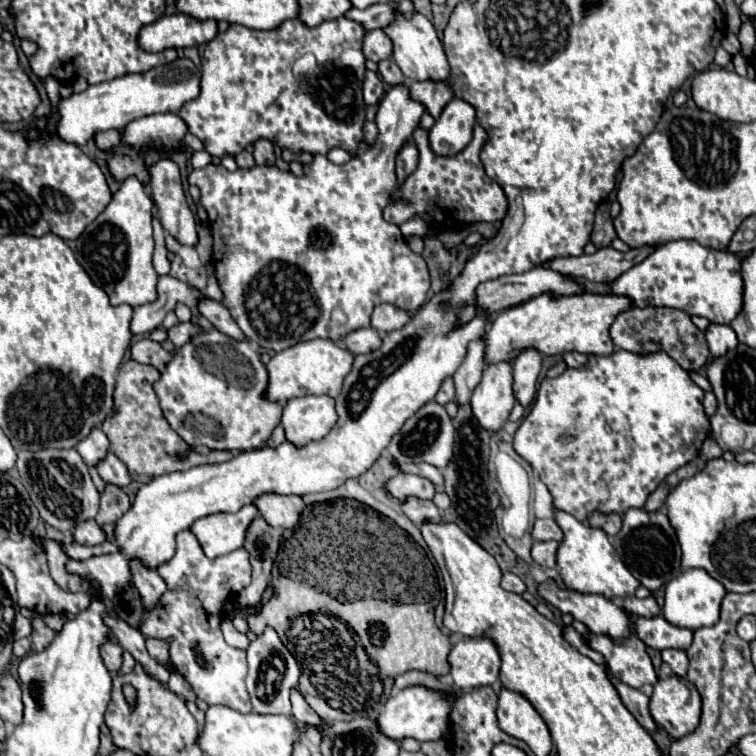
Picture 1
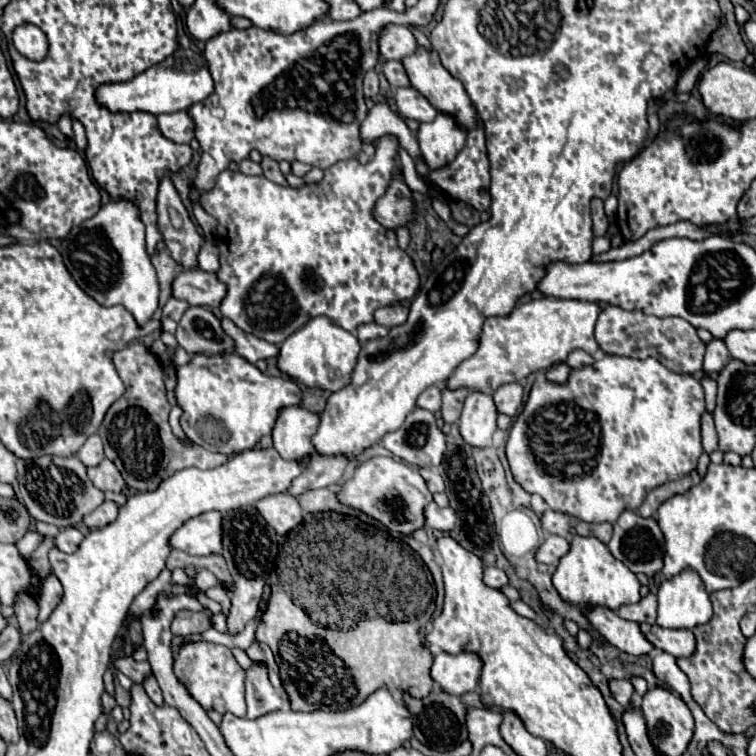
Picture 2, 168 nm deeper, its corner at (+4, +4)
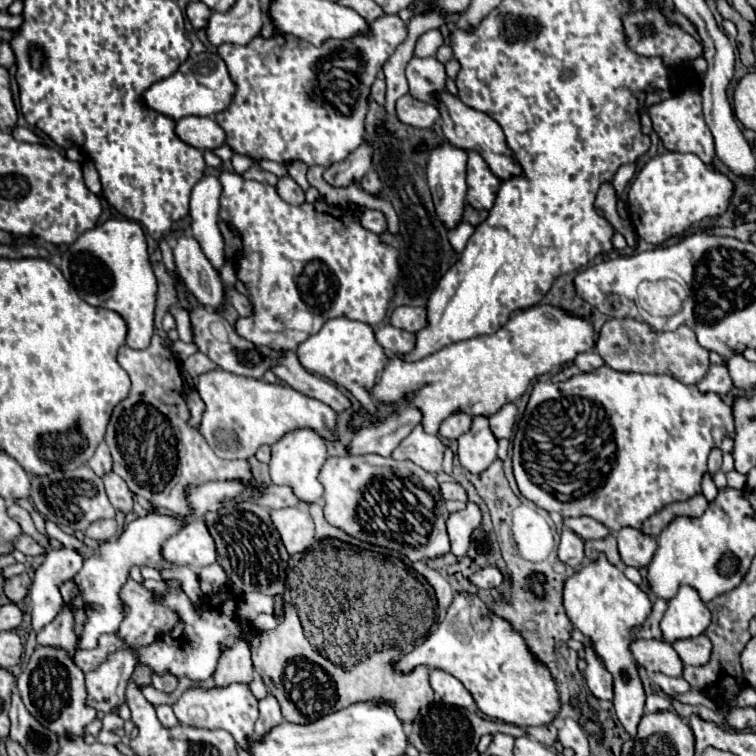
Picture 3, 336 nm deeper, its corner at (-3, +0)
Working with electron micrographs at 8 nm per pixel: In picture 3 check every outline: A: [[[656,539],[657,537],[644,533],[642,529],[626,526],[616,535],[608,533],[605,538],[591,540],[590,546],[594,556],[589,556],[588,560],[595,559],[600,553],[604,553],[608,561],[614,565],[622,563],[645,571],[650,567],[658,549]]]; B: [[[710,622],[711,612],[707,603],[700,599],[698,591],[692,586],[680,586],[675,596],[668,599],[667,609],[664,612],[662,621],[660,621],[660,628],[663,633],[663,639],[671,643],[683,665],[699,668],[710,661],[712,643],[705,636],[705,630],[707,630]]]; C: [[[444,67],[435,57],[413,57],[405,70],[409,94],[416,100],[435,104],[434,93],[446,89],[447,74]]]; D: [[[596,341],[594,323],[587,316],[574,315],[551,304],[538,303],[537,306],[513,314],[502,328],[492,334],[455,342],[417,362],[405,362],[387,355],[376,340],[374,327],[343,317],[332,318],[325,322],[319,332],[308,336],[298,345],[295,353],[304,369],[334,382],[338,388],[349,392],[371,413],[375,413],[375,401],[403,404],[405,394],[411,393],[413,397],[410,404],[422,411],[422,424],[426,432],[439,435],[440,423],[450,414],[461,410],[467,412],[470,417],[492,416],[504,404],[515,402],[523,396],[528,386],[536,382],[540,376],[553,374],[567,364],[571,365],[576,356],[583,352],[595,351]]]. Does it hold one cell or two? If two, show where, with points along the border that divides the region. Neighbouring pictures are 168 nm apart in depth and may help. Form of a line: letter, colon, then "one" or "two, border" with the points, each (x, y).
A: two, border (616, 535), (616, 544), (621, 562)
B: two, border (704, 634), (701, 633), (694, 637), (683, 637), (671, 643)
C: one
D: two, border (390, 356), (370, 390), (374, 401)

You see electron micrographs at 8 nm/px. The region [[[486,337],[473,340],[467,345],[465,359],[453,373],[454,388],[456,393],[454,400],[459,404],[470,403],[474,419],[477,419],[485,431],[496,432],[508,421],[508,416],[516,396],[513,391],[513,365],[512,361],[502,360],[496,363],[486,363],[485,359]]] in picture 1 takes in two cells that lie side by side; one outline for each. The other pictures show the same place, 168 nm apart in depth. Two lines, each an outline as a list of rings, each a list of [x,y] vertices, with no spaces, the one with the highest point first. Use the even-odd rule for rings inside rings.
[[[485,336],[469,342],[465,359],[452,375],[454,388],[456,388],[454,400],[459,405],[470,403],[471,395],[481,381],[483,369],[486,366],[485,350]]]
[[[508,360],[486,363],[481,381],[471,395],[473,417],[485,431],[499,431],[515,405],[512,363]]]

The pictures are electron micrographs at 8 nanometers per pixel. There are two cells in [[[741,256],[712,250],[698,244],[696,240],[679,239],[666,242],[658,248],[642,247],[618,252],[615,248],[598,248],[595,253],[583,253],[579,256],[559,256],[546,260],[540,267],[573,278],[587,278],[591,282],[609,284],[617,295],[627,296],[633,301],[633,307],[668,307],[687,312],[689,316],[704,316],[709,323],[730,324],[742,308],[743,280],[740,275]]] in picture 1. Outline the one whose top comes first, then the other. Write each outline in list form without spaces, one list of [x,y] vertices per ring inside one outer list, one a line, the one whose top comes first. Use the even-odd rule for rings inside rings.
[[[673,240],[651,248],[649,256],[618,276],[610,289],[630,298],[633,307],[677,308],[691,317],[704,316],[709,323],[730,324],[742,308],[740,259],[741,256],[726,250],[701,246],[696,240]]]
[[[612,247],[598,248],[591,254],[555,257],[541,263],[540,267],[553,269],[570,278],[587,278],[591,282],[610,285],[623,272],[645,260],[650,251],[650,247],[629,249],[628,252],[618,252]]]

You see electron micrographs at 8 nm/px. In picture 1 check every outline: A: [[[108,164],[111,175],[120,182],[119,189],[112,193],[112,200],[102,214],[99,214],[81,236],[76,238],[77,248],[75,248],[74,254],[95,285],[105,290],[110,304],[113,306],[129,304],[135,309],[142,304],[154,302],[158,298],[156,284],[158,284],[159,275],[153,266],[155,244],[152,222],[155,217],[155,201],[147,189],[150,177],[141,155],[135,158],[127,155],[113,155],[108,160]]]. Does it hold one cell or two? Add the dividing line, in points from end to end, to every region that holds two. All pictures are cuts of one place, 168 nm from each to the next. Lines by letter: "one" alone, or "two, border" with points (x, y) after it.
A: two, border (120, 183), (129, 175), (134, 175), (146, 186)

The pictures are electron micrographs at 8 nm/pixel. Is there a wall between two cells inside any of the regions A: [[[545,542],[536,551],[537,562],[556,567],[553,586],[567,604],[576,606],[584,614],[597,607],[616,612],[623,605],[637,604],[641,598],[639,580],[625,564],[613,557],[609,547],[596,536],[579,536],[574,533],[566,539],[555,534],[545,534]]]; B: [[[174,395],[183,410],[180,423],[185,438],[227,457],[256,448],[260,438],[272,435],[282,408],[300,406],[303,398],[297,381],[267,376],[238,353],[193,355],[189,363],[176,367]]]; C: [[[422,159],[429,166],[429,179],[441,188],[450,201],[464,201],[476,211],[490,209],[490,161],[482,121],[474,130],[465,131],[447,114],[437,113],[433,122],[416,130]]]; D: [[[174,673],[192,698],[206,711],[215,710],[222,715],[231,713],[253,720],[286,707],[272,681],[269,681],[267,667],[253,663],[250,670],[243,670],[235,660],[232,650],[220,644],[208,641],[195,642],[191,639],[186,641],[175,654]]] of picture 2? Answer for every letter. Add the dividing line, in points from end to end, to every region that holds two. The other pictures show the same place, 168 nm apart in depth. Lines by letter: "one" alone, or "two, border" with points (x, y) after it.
A: two, border (570, 537), (569, 549), (555, 566)
B: one
C: two, border (467, 131), (464, 145), (454, 158), (443, 167), (430, 171)
D: two, border (246, 671), (244, 682), (246, 716)

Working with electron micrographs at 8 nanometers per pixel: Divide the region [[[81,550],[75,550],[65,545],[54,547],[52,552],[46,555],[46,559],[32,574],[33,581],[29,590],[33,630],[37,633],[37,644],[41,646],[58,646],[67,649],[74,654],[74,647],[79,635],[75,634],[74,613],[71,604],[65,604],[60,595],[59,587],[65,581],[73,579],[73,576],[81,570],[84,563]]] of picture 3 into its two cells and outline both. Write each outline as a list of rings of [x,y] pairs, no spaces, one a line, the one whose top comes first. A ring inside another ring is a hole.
[[[58,545],[46,555],[43,564],[32,574],[29,598],[32,606],[31,623],[36,633],[60,613],[64,600],[59,587],[81,570],[84,557],[81,550]]]
[[[71,604],[62,605],[56,618],[44,625],[37,632],[37,644],[41,646],[58,646],[74,654],[74,647],[79,635],[75,634],[74,613]]]

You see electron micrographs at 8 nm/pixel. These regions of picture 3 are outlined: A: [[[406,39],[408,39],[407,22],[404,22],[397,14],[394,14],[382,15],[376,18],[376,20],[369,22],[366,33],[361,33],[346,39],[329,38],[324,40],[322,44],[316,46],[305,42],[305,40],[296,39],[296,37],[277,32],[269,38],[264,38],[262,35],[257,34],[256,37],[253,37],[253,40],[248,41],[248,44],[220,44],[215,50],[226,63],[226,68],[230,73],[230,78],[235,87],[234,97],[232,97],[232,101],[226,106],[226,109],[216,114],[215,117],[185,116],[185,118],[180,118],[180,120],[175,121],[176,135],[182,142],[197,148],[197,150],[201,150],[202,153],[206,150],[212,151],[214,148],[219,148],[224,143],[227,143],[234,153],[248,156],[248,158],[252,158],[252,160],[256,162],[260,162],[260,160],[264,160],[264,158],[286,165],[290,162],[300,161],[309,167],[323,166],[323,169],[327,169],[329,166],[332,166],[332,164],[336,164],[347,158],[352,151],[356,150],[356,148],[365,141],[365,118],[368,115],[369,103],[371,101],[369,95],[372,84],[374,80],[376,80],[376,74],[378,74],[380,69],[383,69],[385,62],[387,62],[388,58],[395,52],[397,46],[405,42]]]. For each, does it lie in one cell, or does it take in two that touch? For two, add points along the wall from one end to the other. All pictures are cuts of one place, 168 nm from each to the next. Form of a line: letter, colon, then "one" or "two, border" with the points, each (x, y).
A: two, border (215, 117), (215, 122), (223, 131), (225, 142)

